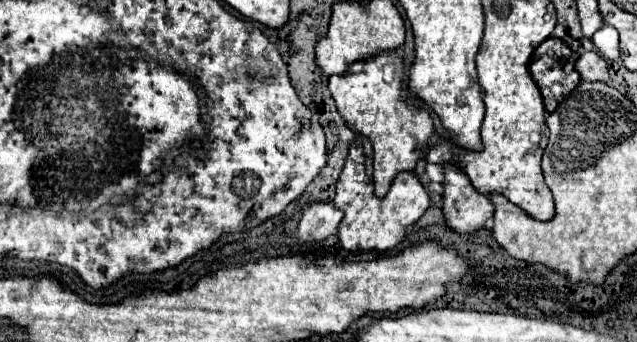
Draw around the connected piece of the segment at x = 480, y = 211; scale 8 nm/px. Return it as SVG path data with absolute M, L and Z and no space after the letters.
M442 164L444 170L444 218L446 224L460 232L468 234L486 224L494 208L486 194L480 194L468 180L468 176L454 168L454 164Z

